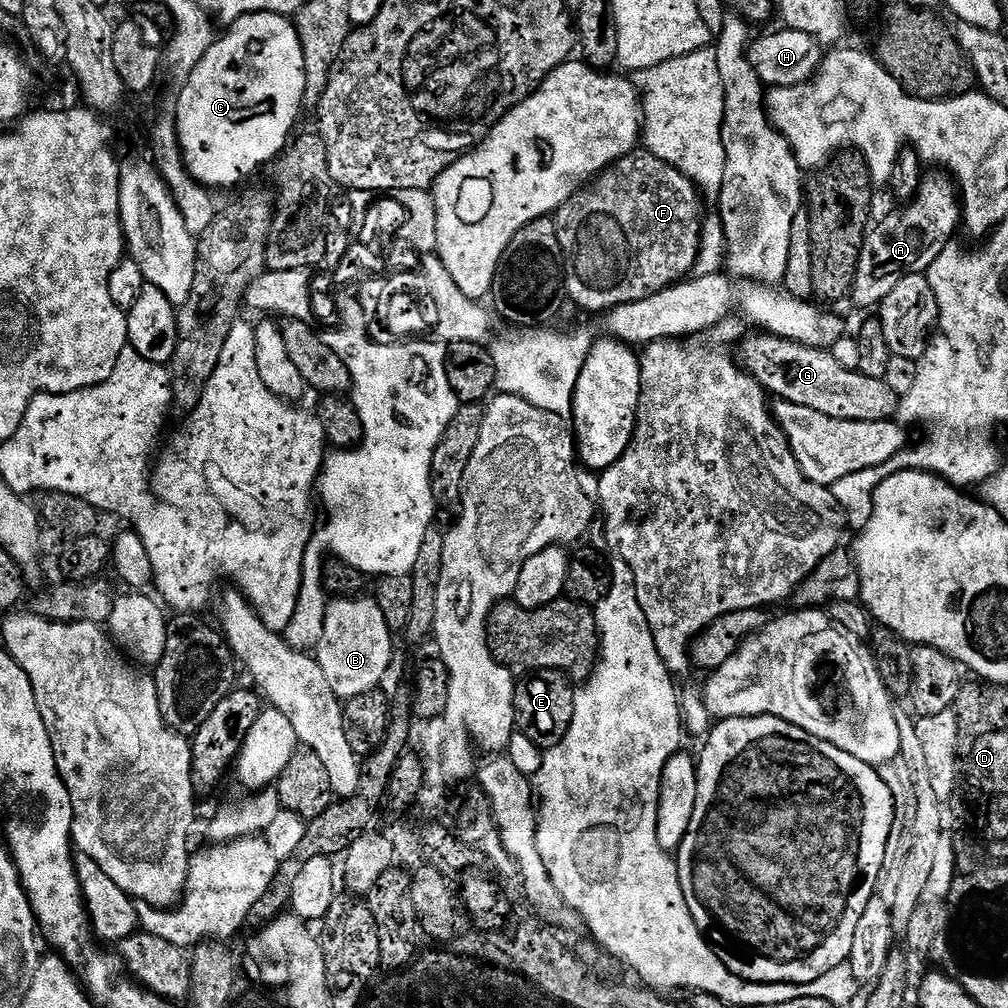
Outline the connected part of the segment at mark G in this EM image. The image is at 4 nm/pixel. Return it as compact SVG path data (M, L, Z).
M756 334L760 336L745 335L739 341L739 363L745 372L749 372L759 384L786 404L810 406L810 410L818 410L818 414L826 414L826 418L838 418L850 422L882 422L892 420L899 410L901 397L887 385L885 379L866 378L856 370L846 370L842 362L833 358L831 351L822 348L811 348L793 340L784 340L780 336L771 334Z

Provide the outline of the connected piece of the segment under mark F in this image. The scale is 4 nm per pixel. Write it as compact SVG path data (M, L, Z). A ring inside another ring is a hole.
M623 156L615 164L608 165L554 213L558 242L564 255L567 299L588 312L604 314L610 308L650 298L650 294L658 294L671 284L679 284L691 273L699 256L701 225L706 215L705 209L700 209L700 189L674 166L656 160L655 172L648 168L649 157L639 156Z

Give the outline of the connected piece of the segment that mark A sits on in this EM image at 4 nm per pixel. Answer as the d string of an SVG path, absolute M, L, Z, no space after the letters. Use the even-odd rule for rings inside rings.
M925 175L920 182L920 189L914 199L907 201L904 208L897 216L888 216L880 225L877 226L876 232L869 231L868 244L867 240L860 245L860 257L856 263L856 274L852 278L852 290L850 301L856 308L879 309L883 304L886 294L902 282L902 278L907 276L919 276L927 273L928 267L950 247L953 243L952 235L955 234L956 228L962 224L962 200L958 195L958 189L947 175L940 176Z

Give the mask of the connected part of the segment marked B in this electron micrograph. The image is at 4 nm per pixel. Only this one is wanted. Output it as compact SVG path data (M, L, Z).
M363 594L328 600L322 638L314 649L314 655L330 682L330 690L334 690L340 701L356 700L374 691L383 682L392 664L392 639L394 633L387 628L375 599Z

